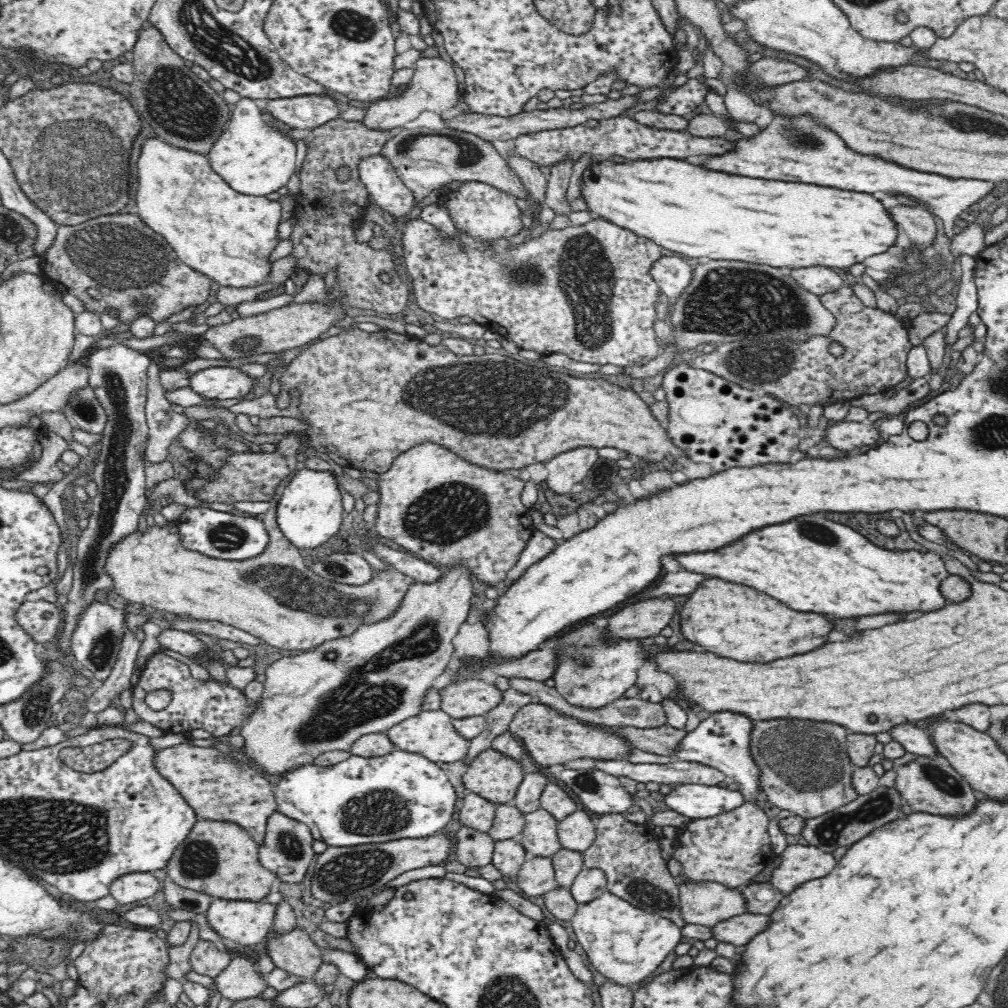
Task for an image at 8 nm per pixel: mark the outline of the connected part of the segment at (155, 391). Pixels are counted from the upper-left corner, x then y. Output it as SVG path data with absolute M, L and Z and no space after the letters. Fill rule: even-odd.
M151 359L148 370L146 370L148 392L145 417L149 428L149 439L145 453L148 460L154 464L166 460L168 446L190 424L185 413L174 412L164 397L164 387L161 385L159 377L160 372L158 364Z

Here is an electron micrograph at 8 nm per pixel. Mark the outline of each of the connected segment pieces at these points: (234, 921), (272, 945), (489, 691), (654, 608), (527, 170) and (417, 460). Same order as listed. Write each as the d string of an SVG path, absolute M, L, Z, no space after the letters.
M214 898L206 912L212 928L225 939L242 946L259 945L271 932L277 904L263 899L226 900Z
M298 926L292 932L270 937L265 948L277 968L299 978L314 980L324 964L320 947Z
M464 679L440 691L441 709L453 719L483 716L503 701L503 692L482 679Z
M664 596L666 600L660 600L660 597L643 600L642 602L633 603L625 606L610 617L607 626L607 632L611 640L620 640L620 638L648 638L648 636L658 636L659 632L670 626L676 613L676 602Z
M508 150L507 164L521 178L525 189L531 196L531 202L544 200L547 188L546 178L540 171L540 166L530 161L522 154Z
M422 442L416 444L412 448L408 448L406 452L402 452L392 460L390 468L386 472L378 474L378 480L372 481L373 488L380 495L380 502L378 502L378 516L375 521L376 533L382 538L388 538L392 543L396 543L399 547L406 549L409 554L416 555L420 559L431 563L432 565L442 565L447 567L464 567L470 571L470 575L474 575L476 580L484 583L487 586L494 587L499 582L506 578L507 572L512 570L520 560L520 554L524 552L528 542L530 542L533 532L536 530L533 525L533 520L529 515L529 508L526 508L521 502L521 496L525 483L511 474L511 470L492 470L484 466L477 466L473 462L468 462L460 458L455 452L449 450L441 444L435 442Z

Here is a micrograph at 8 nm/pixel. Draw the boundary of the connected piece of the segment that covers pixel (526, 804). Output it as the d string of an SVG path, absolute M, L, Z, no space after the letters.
M541 770L528 772L524 775L511 804L524 814L538 810L541 807L540 797L548 783L548 778Z

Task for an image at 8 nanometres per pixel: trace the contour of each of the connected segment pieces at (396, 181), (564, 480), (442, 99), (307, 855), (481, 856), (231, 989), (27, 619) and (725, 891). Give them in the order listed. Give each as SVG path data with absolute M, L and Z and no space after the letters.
M382 153L364 156L358 162L358 172L371 199L382 210L398 216L396 227L402 228L400 216L412 210L415 198L413 190L402 182L392 163Z
M580 446L572 448L568 452L561 452L545 461L548 469L546 483L554 494L568 496L574 484L582 483L588 471L598 460L598 448Z
M421 58L417 60L414 69L414 75L411 81L408 82L408 87L398 97L381 98L380 100L373 101L373 104L367 108L363 123L368 128L373 128L374 130L399 130L404 124L416 120L424 111L441 115L445 110L450 110L458 104L462 91L458 88L459 82L457 82L453 67L448 62L444 62L440 58Z
M276 810L266 820L266 834L264 834L262 844L258 844L258 856L262 866L272 871L281 881L300 882L306 874L306 868L317 856L312 849L312 842L314 838L306 824Z
M462 825L455 834L457 861L468 868L480 868L492 863L494 842L489 833Z
M234 957L231 964L215 979L224 998L236 1001L262 995L270 986L264 975L245 957Z
M24 601L15 613L16 623L37 643L49 645L61 628L61 608L57 603Z
M688 881L679 886L682 918L688 924L716 926L719 922L747 912L747 900L740 888L728 888L712 881Z

